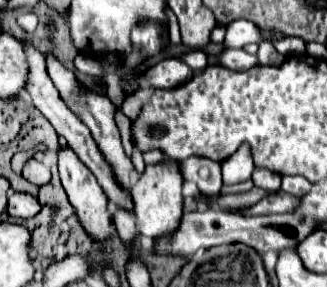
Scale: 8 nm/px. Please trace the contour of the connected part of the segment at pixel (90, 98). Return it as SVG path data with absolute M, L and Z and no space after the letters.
M50 56L50 58L46 60L46 66L48 66L48 74L50 74L54 86L58 88L58 92L60 92L60 96L64 98L64 102L68 104L68 108L70 108L74 114L78 114L78 118L90 128L92 138L94 138L96 146L100 148L102 156L106 158L106 162L112 166L112 172L114 172L114 176L116 176L116 180L118 180L118 184L120 184L124 190L130 190L130 174L134 172L134 164L132 164L132 160L124 154L124 148L122 148L122 142L120 142L120 132L118 132L116 122L114 122L114 110L116 110L116 108L114 108L114 104L110 102L110 98L100 96L100 94L96 94L96 92L92 92L92 90L86 90L86 92L80 94L80 92L78 92L78 78L74 76L74 72L66 70L66 68L60 64L60 60L58 60L56 56Z

